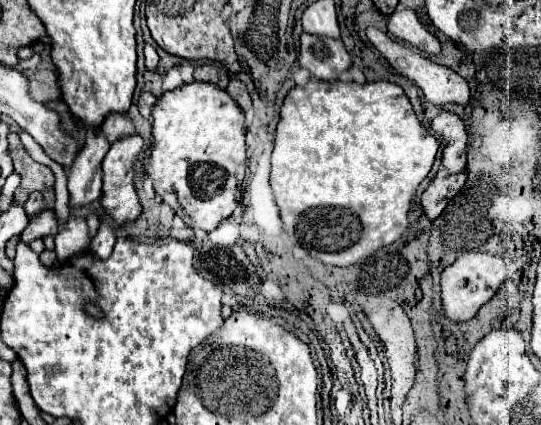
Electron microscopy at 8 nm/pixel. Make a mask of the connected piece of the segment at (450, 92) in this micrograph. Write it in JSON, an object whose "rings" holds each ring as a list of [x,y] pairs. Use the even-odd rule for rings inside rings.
{"rings":[[[370,26],[366,30],[366,36],[372,42],[372,46],[390,62],[390,66],[398,74],[408,76],[424,92],[424,96],[426,96],[428,102],[432,102],[436,106],[444,106],[444,104],[462,104],[462,106],[466,106],[468,104],[468,100],[470,100],[470,88],[468,88],[468,82],[460,74],[456,74],[454,70],[450,70],[446,66],[440,66],[440,64],[428,60],[426,56],[422,56],[420,52],[416,52],[416,50],[412,50],[408,46],[398,44],[396,40],[392,40],[388,34],[384,34],[382,30],[378,30],[374,26]]]}

